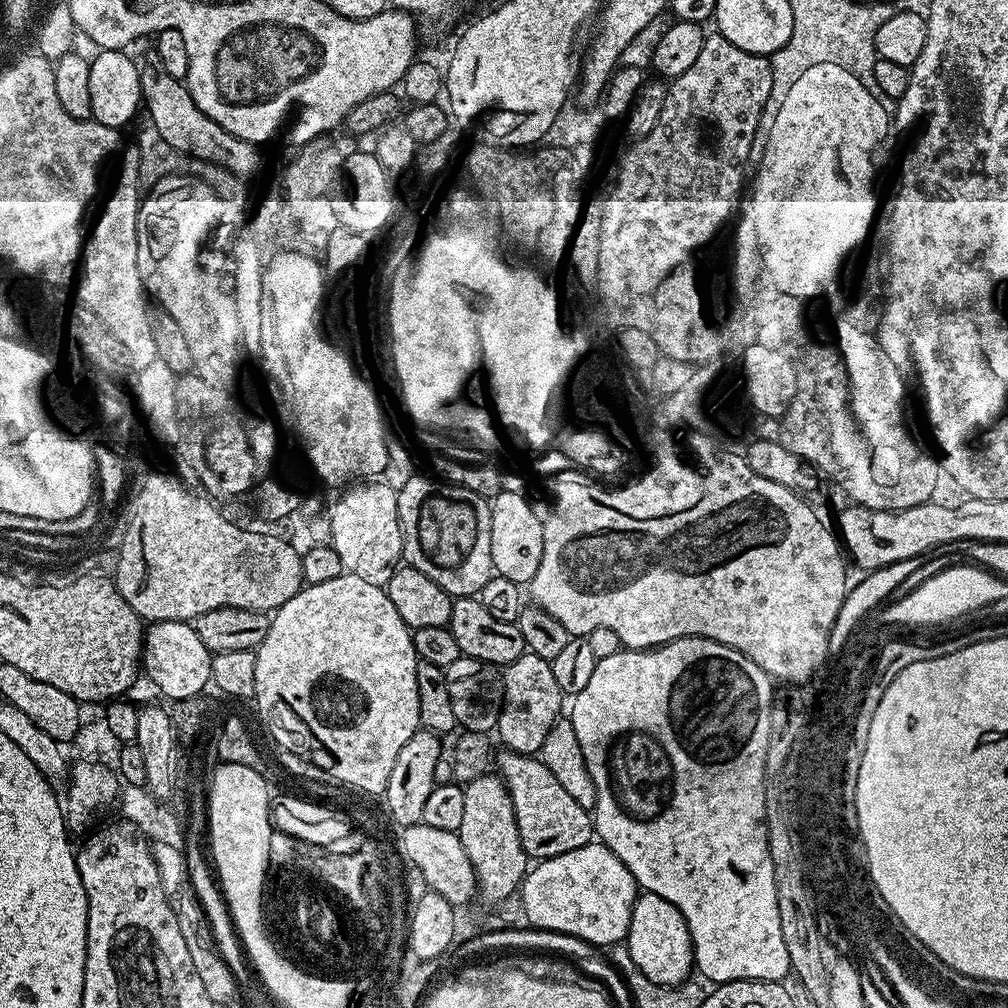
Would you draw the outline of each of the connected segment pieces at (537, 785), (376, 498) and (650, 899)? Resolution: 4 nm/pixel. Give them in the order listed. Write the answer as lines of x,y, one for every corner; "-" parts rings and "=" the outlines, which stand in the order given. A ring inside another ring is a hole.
501,751
495,757
494,768
510,794
514,818
518,822
518,838
533,861
549,860
558,854
578,850
594,840
594,820
589,809
578,806
570,793
558,783
558,778
546,770
535,755
523,756
517,752
=
382,480
358,484
348,491
328,510
332,527
331,547
349,575
387,587
403,557
401,530
397,521
397,491
=
641,891
634,902
634,910
630,914
630,930
626,937
626,947
634,966
650,978
650,982
659,984
683,984
693,975
694,961
692,958
692,939
688,933
682,914
666,898
658,898
658,894

